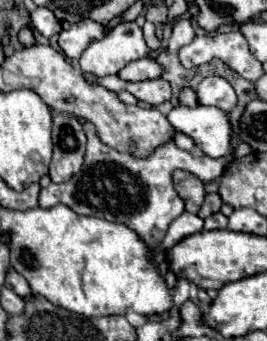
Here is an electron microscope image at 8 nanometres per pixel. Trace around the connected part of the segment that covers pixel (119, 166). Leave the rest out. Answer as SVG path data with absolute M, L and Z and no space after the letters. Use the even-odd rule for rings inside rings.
M86 122L84 132L88 136L86 144L86 158L82 164L82 170L72 176L68 182L62 184L50 184L40 190L40 208L52 208L56 204L64 204L76 214L84 216L96 216L106 218L110 222L126 224L128 228L140 232L140 238L146 244L160 244L164 238L164 232L172 224L176 216L182 214L184 204L182 198L176 194L172 184L172 172L174 170L188 170L196 174L200 180L216 180L222 176L224 166L232 160L232 156L224 156L220 160L212 160L208 156L192 156L186 150L180 150L174 142L166 142L160 148L154 150L150 158L136 160L130 154L120 154L118 150L106 146L100 142L96 128Z

